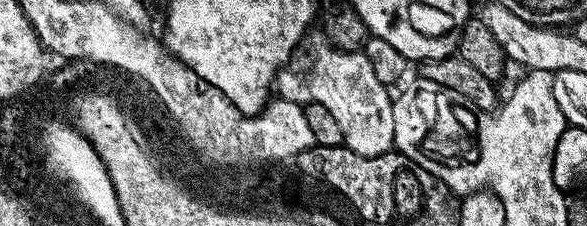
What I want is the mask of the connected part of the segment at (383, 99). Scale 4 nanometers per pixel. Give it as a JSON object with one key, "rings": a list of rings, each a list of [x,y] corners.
{"rings":[[[321,32],[308,33],[302,43],[305,52],[296,50],[287,65],[275,75],[273,86],[278,97],[300,104],[325,104],[341,127],[344,146],[361,156],[388,153],[396,145],[393,116],[397,106],[393,94],[391,98],[392,91],[377,80],[373,64],[369,64],[368,59],[363,62],[335,62],[337,52],[321,56],[319,40]]]}

